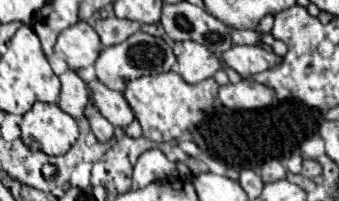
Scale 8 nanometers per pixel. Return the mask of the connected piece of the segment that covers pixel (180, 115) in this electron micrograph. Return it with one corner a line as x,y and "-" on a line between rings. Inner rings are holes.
165,72
157,76
141,76
131,80
125,86
123,96
129,102
135,118
139,120
143,136
155,142
169,142
177,140
185,130
195,128
203,120
205,110
211,108
211,102
217,96
217,88
219,84
213,78
199,84
187,84
179,74

